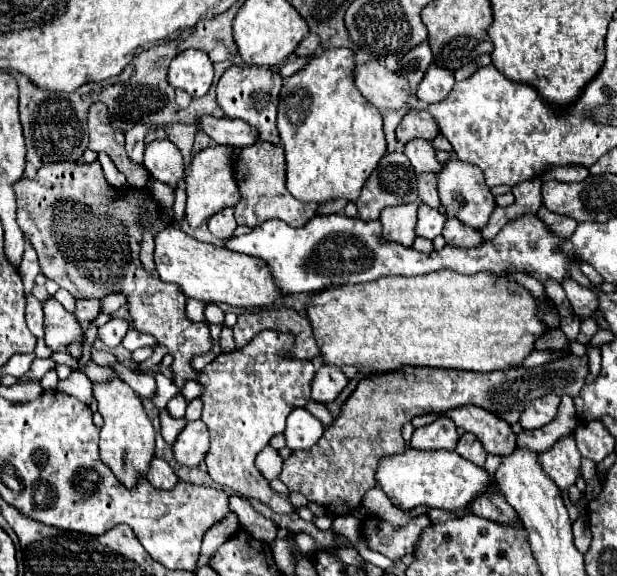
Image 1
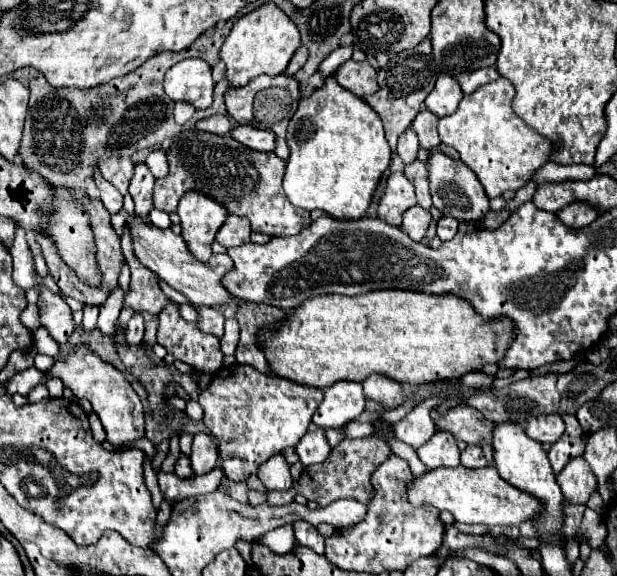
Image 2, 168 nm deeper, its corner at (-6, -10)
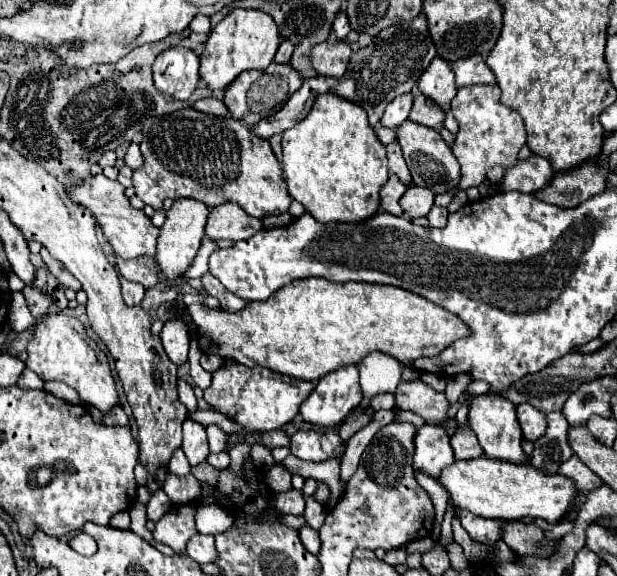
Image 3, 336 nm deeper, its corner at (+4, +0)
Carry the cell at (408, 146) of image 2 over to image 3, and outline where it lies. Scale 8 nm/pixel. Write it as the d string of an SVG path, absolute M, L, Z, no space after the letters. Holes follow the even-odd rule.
M413 92L395 98L395 100L385 108L385 114L383 114L383 118L381 118L381 124L383 124L385 128L391 128L391 130L399 128L399 124L403 124L403 122L409 118L411 102L413 102Z

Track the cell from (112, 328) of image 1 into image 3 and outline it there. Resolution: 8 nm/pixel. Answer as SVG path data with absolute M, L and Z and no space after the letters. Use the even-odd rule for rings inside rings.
M121 278L121 288L123 288L123 300L125 300L125 304L129 304L129 306L139 306L139 302L143 300L145 288L143 288L141 284L129 282L129 280L125 280L125 278Z

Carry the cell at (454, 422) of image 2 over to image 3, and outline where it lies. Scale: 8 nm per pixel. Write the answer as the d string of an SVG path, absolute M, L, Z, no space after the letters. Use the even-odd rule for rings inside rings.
M421 380L401 382L395 390L397 406L403 410L411 410L419 414L427 424L443 424L449 420L449 400L443 392L433 390L429 384Z

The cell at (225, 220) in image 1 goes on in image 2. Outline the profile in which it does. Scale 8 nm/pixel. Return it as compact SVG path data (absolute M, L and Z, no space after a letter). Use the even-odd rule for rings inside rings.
M229 216L223 222L223 226L219 228L215 240L221 246L225 246L225 248L233 248L233 246L241 246L241 244L251 242L249 236L251 236L251 226L249 226L247 218L243 218L243 216Z

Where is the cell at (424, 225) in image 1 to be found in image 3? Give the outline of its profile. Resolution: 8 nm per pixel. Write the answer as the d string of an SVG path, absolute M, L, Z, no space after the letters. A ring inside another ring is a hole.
M433 206L431 212L427 214L427 220L433 228L443 228L447 224L447 208L441 208L441 206Z

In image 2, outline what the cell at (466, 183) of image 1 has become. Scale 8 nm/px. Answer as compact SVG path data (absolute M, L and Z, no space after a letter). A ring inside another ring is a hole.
M431 150L427 170L429 170L427 178L429 178L433 206L443 216L453 216L459 222L475 222L487 214L489 200L483 194L483 186L479 186L479 180L475 178L475 174L461 160L453 160L445 156L441 150Z

